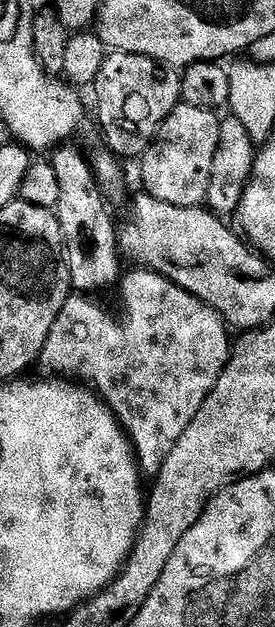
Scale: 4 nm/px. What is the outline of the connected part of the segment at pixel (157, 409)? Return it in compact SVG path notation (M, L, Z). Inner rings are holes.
M143 267L133 270L118 285L120 301L124 304L124 314L121 317L107 313L98 302L92 301L96 299L91 296L69 297L46 339L44 350L40 352L39 364L45 365L49 374L79 379L97 390L108 402L112 412L120 418L120 424L130 430L131 440L141 450L144 448L148 453L156 453L160 449L156 425L164 421L164 426L160 429L161 435L165 437L165 442L175 441L178 430L186 429L194 415L198 415L202 403L206 403L209 388L218 383L230 356L230 329L215 309L178 287L170 278Z

